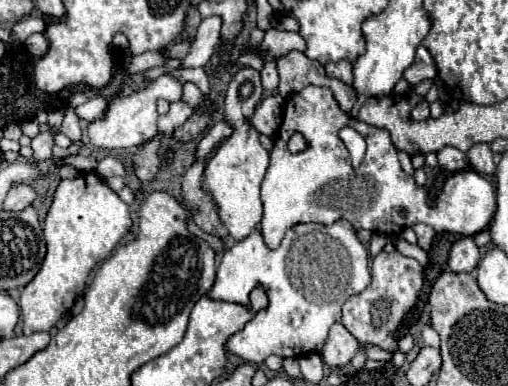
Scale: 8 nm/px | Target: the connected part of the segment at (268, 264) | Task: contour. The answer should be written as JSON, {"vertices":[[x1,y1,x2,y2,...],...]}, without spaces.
{"vertices":[[336,220,332,226,296,224,286,232,278,250,270,250,260,232,254,230,222,254,216,268,216,282,206,296,250,306,250,292,258,286,266,290,268,306,256,312,254,318,226,342,230,354,250,364,262,364,272,354,280,358,298,358,308,352,320,354,330,326,340,320,342,304,368,284,368,250,360,244,354,228,346,220]]}

